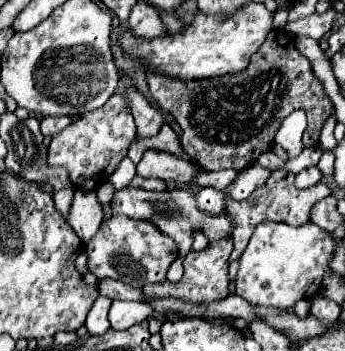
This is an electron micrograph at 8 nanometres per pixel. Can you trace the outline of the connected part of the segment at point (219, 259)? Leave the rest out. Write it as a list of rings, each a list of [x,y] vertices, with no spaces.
[[[223,238],[217,242],[211,242],[205,250],[195,252],[191,250],[185,258],[183,258],[183,266],[185,266],[185,274],[177,284],[171,282],[161,282],[161,284],[147,284],[143,286],[143,292],[147,296],[173,296],[173,298],[183,298],[187,302],[215,302],[215,300],[223,300],[229,296],[229,254],[233,250],[233,238]]]

